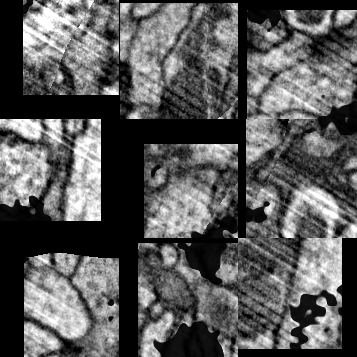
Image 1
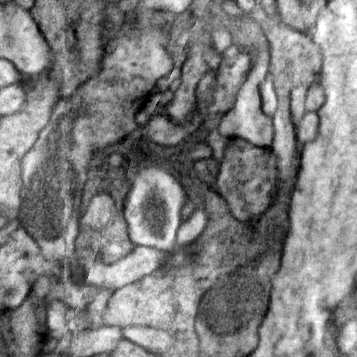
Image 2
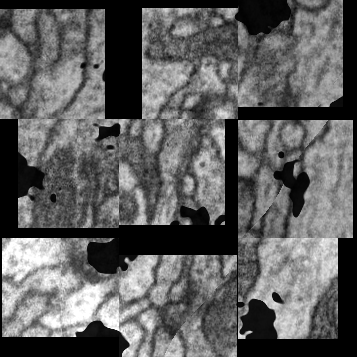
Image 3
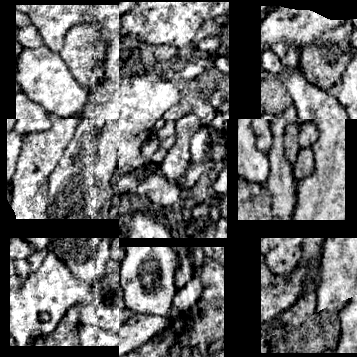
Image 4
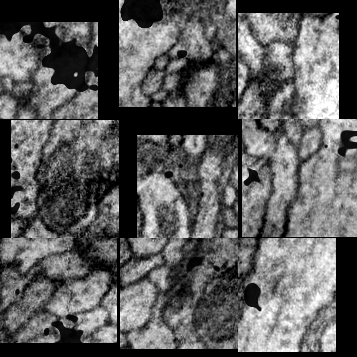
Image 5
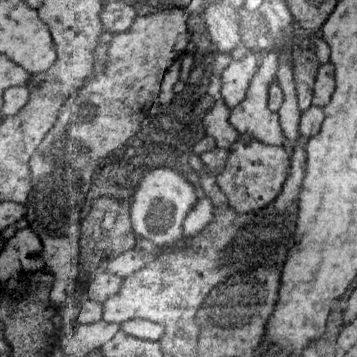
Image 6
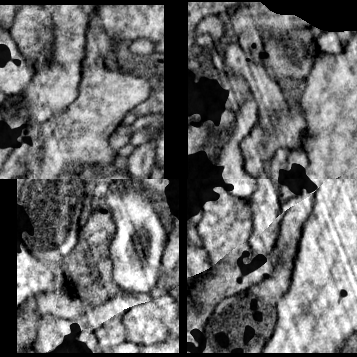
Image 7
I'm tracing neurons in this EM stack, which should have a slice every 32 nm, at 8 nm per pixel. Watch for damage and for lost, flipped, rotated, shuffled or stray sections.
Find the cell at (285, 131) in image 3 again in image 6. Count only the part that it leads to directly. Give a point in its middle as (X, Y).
(324, 82)

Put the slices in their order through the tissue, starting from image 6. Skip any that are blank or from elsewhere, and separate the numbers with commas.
6, 1, 2, 4, 7, 5, 3

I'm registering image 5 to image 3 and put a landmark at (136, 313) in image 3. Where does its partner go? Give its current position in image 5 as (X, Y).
(149, 271)

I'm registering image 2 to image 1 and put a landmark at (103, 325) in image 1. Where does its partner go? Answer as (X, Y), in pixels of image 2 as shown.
(61, 58)

